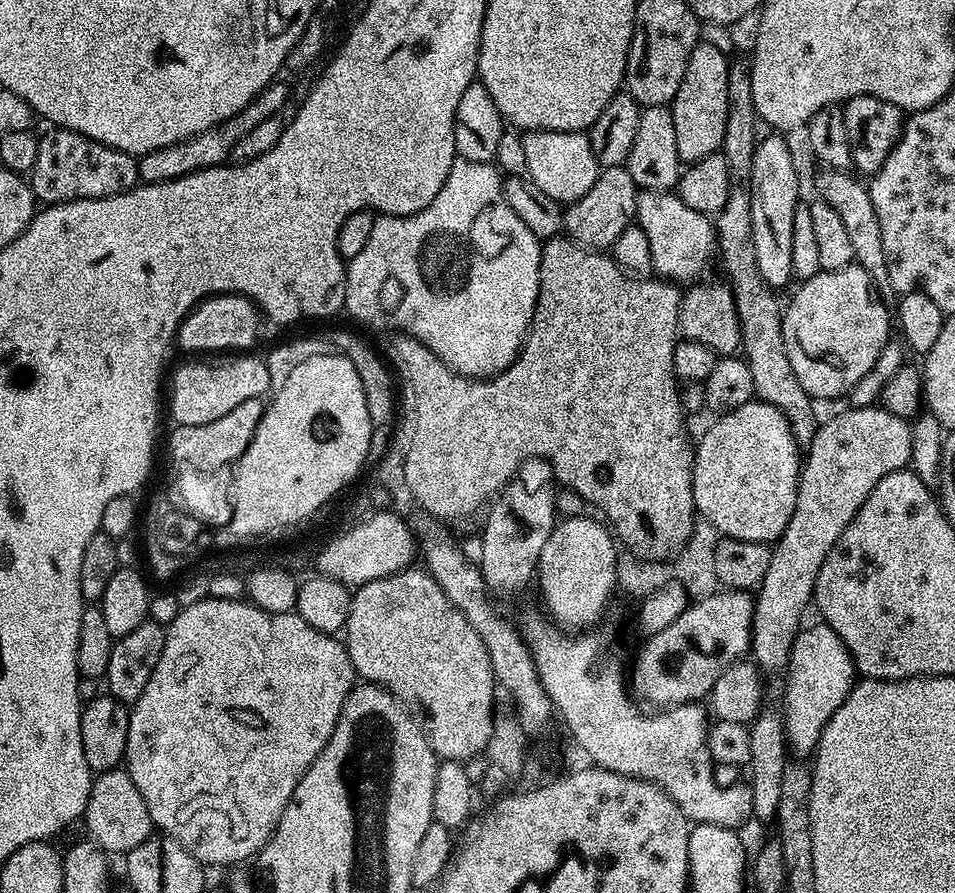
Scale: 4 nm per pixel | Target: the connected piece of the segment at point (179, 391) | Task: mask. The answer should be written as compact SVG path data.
M220 354L215 358L192 358L172 376L172 401L167 401L166 412L172 415L171 423L182 426L206 426L207 423L225 417L234 407L247 399L261 399L271 393L270 370L267 359L254 354Z

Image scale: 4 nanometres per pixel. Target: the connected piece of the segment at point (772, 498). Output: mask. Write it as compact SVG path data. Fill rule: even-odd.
M759 398L715 419L698 440L692 457L695 511L711 523L721 537L771 545L786 530L786 522L790 522L798 498L802 452L788 419L782 410Z

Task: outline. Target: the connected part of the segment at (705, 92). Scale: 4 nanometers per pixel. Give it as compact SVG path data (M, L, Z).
M697 42L690 54L690 62L686 62L682 86L678 86L678 94L670 105L674 134L678 134L678 158L685 165L696 164L723 149L728 113L728 59L718 46Z

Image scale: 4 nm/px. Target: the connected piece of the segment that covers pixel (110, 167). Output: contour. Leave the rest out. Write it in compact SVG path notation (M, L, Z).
M53 127L38 139L38 155L30 173L32 195L41 205L65 204L71 200L106 198L129 192L140 180L137 157L94 142L68 128Z

